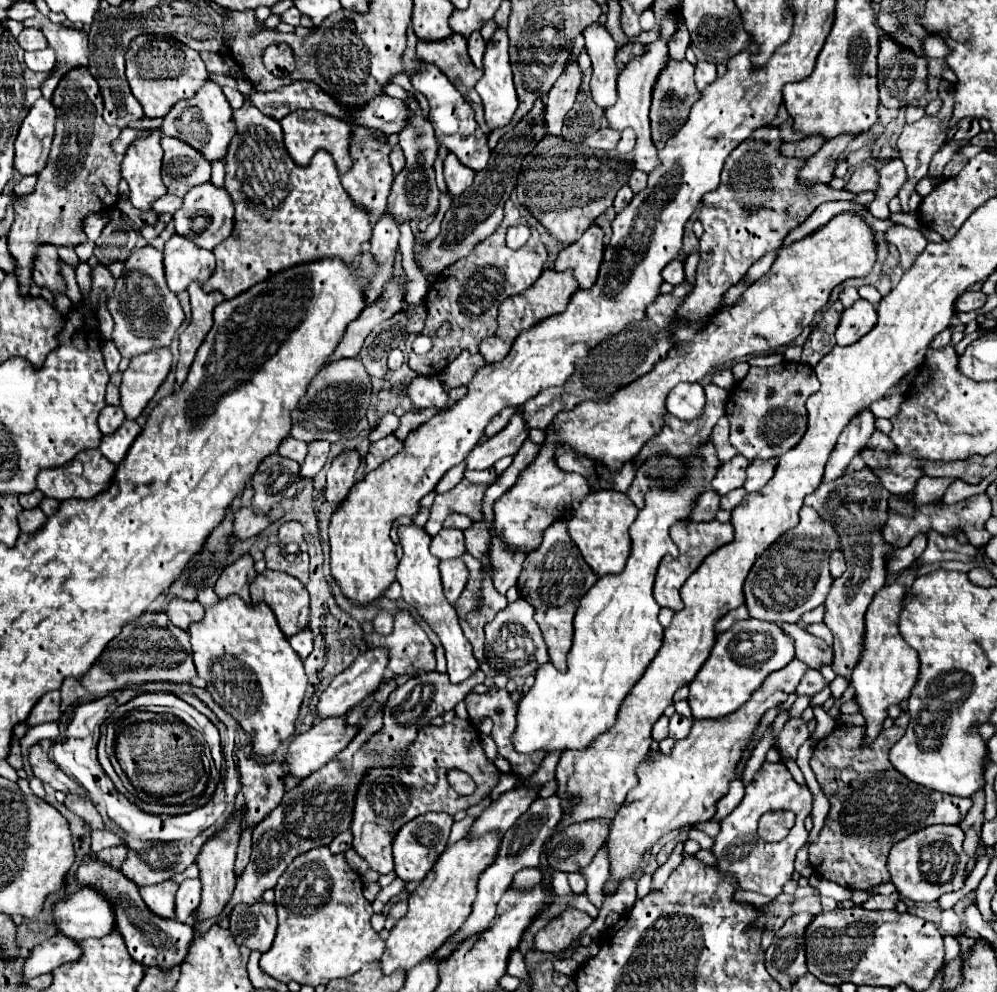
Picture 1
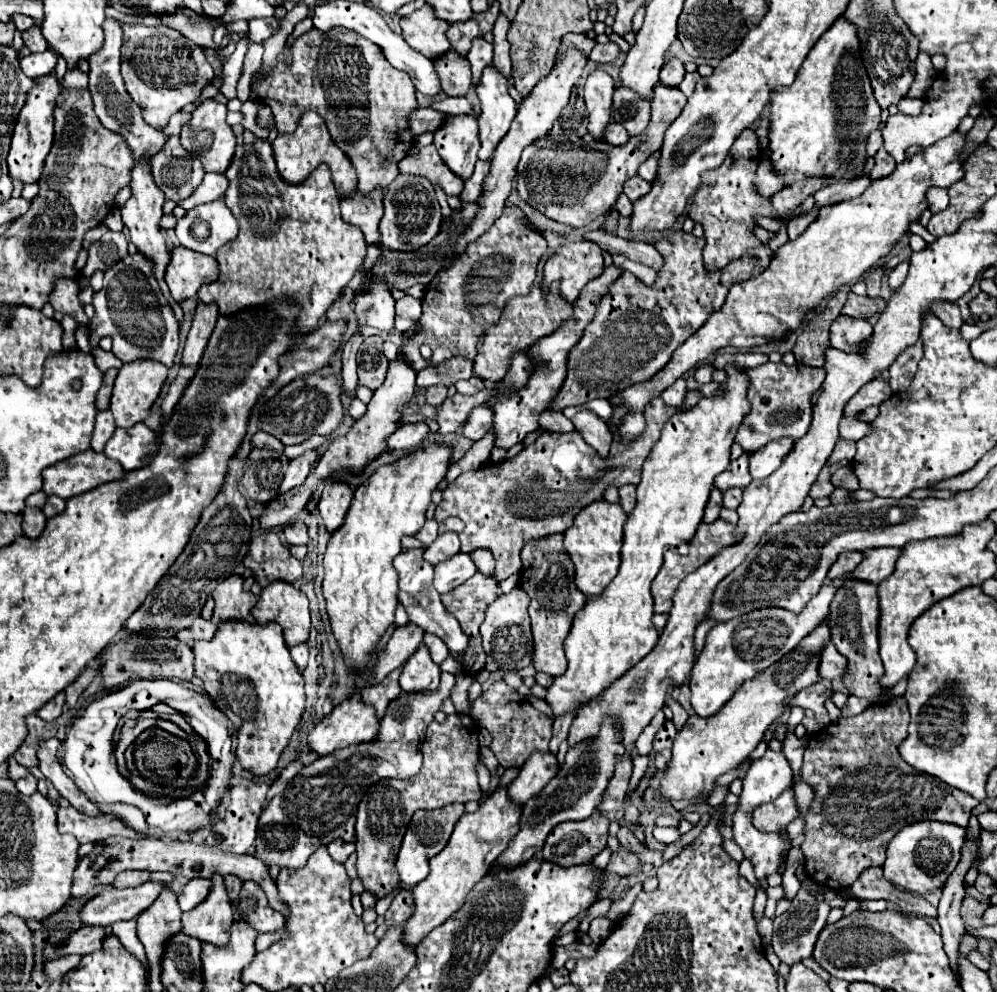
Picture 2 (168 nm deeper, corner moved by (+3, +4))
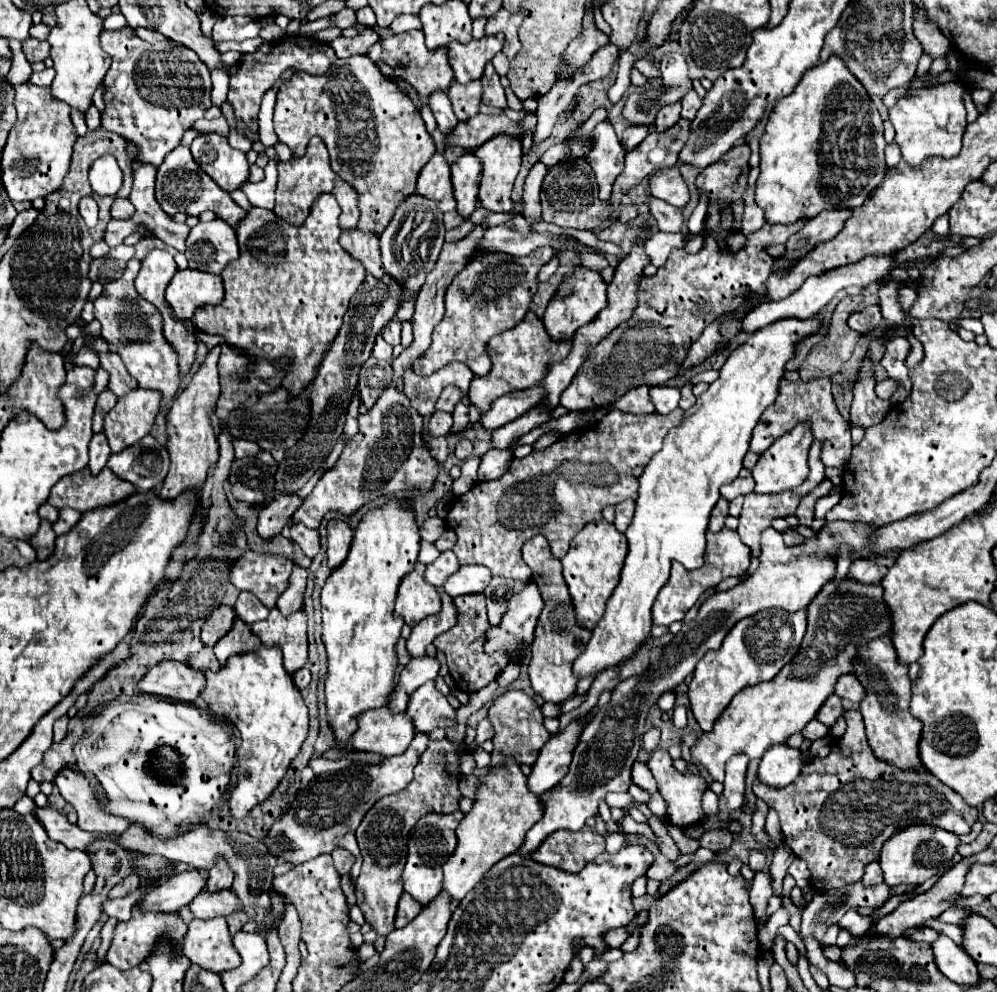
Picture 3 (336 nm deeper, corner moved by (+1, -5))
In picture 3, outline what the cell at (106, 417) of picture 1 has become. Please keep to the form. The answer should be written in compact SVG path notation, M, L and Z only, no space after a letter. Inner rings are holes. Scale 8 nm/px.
M105 433L93 435L93 439L89 443L89 471L91 471L91 475L97 475L107 465L109 455L111 455L111 451L109 451Z

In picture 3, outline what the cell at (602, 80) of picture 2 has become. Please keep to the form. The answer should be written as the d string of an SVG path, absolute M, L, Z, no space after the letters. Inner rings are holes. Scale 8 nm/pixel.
M605 119L593 129L593 137L595 137L595 147L589 153L587 161L593 167L593 173L597 177L599 199L609 201L613 183L621 175L625 165L625 149L619 143L609 119Z

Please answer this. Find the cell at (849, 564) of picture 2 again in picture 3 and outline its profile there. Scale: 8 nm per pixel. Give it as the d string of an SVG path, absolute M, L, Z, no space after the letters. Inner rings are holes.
M877 557L877 559L857 559L851 563L849 577L861 581L861 583L879 583L889 567L895 563L893 557Z

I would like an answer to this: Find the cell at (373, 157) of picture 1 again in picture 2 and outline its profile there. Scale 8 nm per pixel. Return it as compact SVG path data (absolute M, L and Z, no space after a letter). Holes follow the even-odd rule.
M377 186L369 194L361 194L357 190L351 196L341 198L341 214L343 214L345 222L351 222L351 224L355 224L355 226L359 226L363 230L367 244L379 242L379 222L381 222L381 216L383 216L383 188Z

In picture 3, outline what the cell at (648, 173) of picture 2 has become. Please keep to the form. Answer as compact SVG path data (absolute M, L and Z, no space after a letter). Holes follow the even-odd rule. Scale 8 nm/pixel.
M671 167L671 169L661 169L657 171L651 181L649 181L649 187L651 187L651 193L675 207L685 207L691 199L691 193L679 173L677 167Z

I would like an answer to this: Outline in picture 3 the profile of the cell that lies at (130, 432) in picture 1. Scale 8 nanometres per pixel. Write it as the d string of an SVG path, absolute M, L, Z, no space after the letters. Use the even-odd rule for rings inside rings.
M147 435L137 445L111 455L107 467L119 479L133 483L139 491L151 491L163 483L169 469L169 457L167 449Z

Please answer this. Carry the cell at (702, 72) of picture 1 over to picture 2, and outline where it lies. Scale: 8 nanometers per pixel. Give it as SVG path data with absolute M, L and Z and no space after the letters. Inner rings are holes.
M687 72L685 74L685 78L683 78L683 82L679 84L679 88L681 88L681 92L685 94L685 96L691 96L693 94L693 88L695 88L695 84L697 84L697 80L699 80L701 76L699 76L699 72Z

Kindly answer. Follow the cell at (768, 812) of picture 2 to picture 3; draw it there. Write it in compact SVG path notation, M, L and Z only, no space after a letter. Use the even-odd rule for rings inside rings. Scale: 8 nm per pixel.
M845 711L847 733L833 745L831 753L825 759L811 759L803 765L801 775L787 787L769 787L759 779L753 781L753 793L761 797L769 807L779 813L783 843L803 861L807 861L811 871L811 887L813 891L829 891L841 889L845 883L859 881L863 877L863 867L871 861L879 859L881 847L885 839L889 839L895 831L915 823L927 823L951 831L955 835L965 835L971 831L977 821L977 809L967 805L961 795L953 789L945 787L939 779L935 779L923 767L917 771L901 771L893 765L881 763L873 751L869 751L865 724L859 711Z

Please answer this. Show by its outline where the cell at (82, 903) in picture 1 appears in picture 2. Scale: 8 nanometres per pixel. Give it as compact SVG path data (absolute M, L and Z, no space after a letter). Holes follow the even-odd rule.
M145 882L129 888L107 886L101 894L89 898L79 910L79 918L85 926L111 926L121 920L131 920L141 914L163 888L161 882Z

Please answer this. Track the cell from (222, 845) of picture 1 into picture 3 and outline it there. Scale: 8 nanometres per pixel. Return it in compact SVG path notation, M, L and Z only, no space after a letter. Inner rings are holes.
M193 919L181 945L183 955L207 971L223 973L241 965L241 955L231 943L227 921L217 919Z

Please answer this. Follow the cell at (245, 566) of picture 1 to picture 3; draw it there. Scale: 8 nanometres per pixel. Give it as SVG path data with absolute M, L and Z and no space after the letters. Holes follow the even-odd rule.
M237 619L233 631L229 631L229 635L225 635L217 643L217 647L213 647L213 653L217 655L217 661L221 663L221 667L225 667L229 657L257 651L259 647L261 647L261 641L251 635L251 629L241 619Z

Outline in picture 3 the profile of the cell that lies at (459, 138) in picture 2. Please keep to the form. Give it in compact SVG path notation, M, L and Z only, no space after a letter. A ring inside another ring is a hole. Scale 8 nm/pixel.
M467 153L451 165L453 179L453 197L457 201L457 213L463 219L469 219L477 207L477 191L481 181L481 161Z

